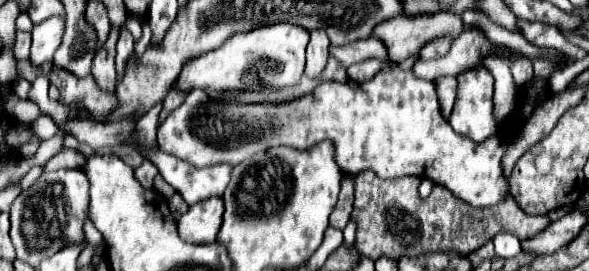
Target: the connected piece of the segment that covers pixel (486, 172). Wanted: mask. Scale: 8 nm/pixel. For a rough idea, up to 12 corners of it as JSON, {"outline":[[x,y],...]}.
{"outline":[[391,67],[283,105],[193,89],[161,151],[237,165],[333,139],[343,173],[511,197],[511,139],[457,135],[435,83]]}

